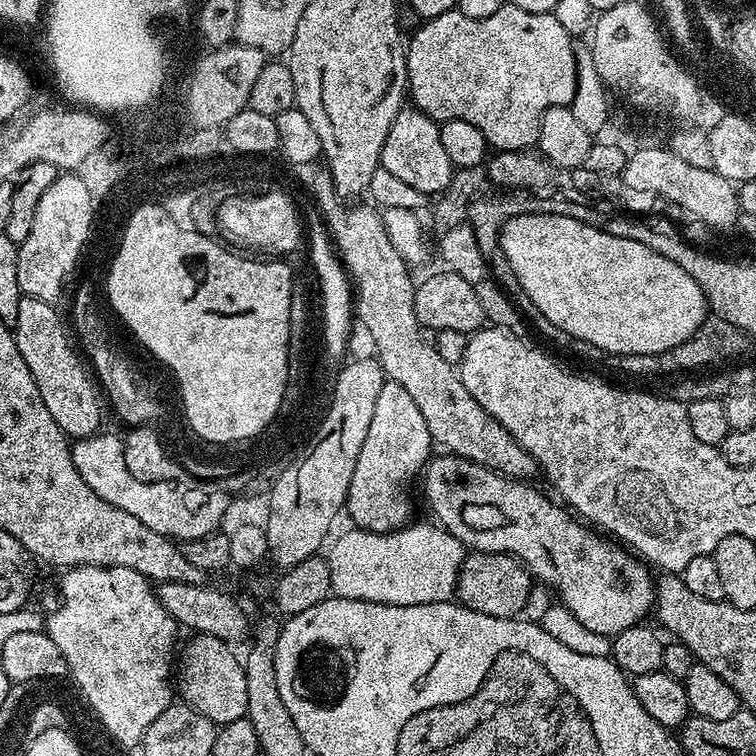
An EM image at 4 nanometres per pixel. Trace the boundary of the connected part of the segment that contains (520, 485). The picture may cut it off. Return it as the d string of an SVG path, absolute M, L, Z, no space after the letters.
M433 455L422 473L424 500L429 510L436 515L435 523L445 528L454 539L462 541L465 549L474 552L505 552L507 556L516 557L539 583L541 580L556 588L560 595L559 603L568 608L570 614L582 622L582 626L594 630L594 634L614 637L623 628L641 623L645 619L644 615L653 611L656 580L653 569L639 555L633 554L615 539L593 530L587 523L577 519L567 507L557 503L551 495L543 496L538 489L531 488L531 483L503 476L461 456L440 455L444 456Z

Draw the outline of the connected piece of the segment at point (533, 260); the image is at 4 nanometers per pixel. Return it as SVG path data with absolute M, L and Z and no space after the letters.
M562 213L556 214L522 214L512 216L505 220L504 227L500 230L500 241L502 250L506 254L506 262L510 262L510 270L514 270L514 278L522 286L524 295L534 302L536 312L544 316L550 322L554 322L557 333L565 332L568 336L573 336L576 340L585 340L588 344L593 344L600 352L612 352L613 357L617 356L657 356L663 352L671 352L674 346L686 342L694 333L702 327L705 320L709 319L710 309L707 298L705 298L702 287L678 266L670 258L662 258L655 250L650 250L650 246L642 246L639 242L634 242L628 238L615 237L614 234L606 233L603 227L597 226L587 219L580 220L579 215L568 216Z

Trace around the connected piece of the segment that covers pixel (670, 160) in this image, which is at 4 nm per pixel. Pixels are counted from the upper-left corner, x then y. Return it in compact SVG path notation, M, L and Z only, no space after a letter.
M647 146L647 148L638 149L636 153L633 151L624 167L623 178L631 189L652 190L661 201L669 200L670 203L677 204L682 211L689 212L694 219L701 220L708 228L730 228L730 230L736 228L736 220L741 214L736 193L737 185L733 181L722 178L722 174L715 172L712 167L690 166L690 162L678 158L678 154L674 154L671 147Z

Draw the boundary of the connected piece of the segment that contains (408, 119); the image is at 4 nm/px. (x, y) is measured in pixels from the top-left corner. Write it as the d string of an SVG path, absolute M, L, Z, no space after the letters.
M415 106L401 108L394 118L382 146L380 167L394 174L399 181L427 194L442 193L454 173L450 158L446 158L446 149L442 146L440 124Z

